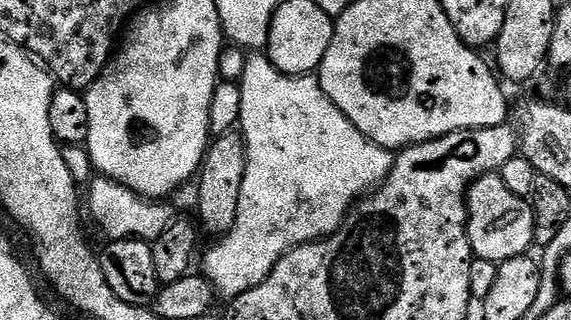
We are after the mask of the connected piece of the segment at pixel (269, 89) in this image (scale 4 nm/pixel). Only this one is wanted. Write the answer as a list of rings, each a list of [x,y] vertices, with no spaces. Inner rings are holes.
[[[261,52],[250,53],[247,68],[240,80],[241,120],[239,133],[245,140],[247,172],[243,172],[243,188],[239,188],[239,210],[235,224],[209,250],[205,258],[204,277],[213,285],[218,299],[232,300],[243,292],[263,284],[289,250],[308,242],[328,238],[339,227],[349,207],[385,181],[393,167],[394,151],[384,150],[367,140],[339,108],[321,91],[316,77],[284,74],[274,68]]]

